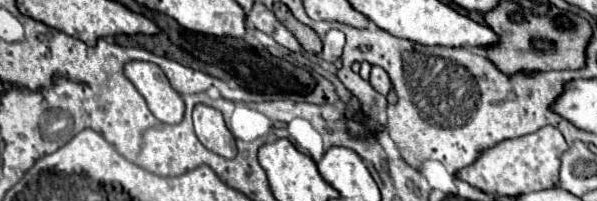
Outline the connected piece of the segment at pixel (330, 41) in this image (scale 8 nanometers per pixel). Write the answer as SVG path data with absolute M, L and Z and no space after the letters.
M337 29L329 31L323 39L323 51L321 51L321 57L325 61L337 61L341 57L341 51L343 51L343 45L345 45L345 35Z

